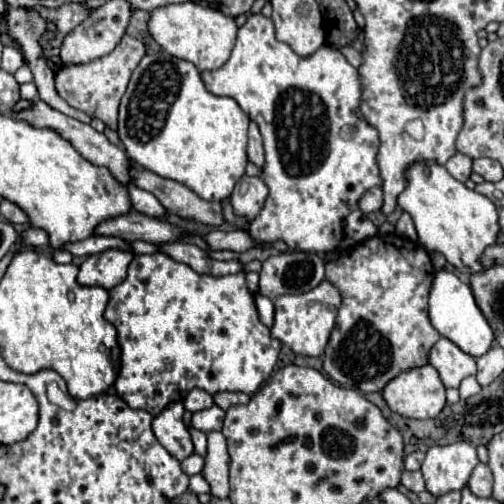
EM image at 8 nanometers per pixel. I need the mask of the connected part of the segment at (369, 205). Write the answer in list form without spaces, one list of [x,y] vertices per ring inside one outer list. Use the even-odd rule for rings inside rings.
[[[381,187],[369,189],[369,191],[361,197],[361,201],[359,201],[359,209],[361,209],[363,213],[379,211],[381,205],[383,205],[383,191],[381,191]]]

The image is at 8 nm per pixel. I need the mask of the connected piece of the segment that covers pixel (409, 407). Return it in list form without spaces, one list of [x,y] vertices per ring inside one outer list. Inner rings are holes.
[[[431,365],[399,373],[381,395],[391,411],[409,419],[431,419],[445,407],[445,387]]]

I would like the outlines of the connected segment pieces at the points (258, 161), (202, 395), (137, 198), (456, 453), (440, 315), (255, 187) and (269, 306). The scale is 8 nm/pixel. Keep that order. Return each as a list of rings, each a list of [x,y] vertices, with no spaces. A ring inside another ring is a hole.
[[[255,121],[249,123],[249,145],[247,145],[247,155],[249,161],[253,161],[257,167],[263,167],[265,163],[265,155],[263,155],[263,141],[261,141],[261,133]]]
[[[195,389],[183,399],[183,405],[185,405],[187,411],[195,413],[195,411],[201,411],[201,409],[209,409],[213,405],[213,397],[203,389]]]
[[[129,185],[129,195],[131,195],[135,211],[139,211],[143,215],[149,215],[149,217],[163,217],[163,215],[167,215],[167,209],[149,191],[143,191],[143,189],[135,187],[135,185]]]
[[[465,441],[451,443],[445,447],[431,447],[421,465],[427,491],[439,497],[449,491],[463,489],[477,463],[479,459],[475,447]]]
[[[437,271],[433,285],[431,285],[431,295],[429,295],[429,319],[431,325],[447,339],[451,339],[457,347],[461,347],[465,353],[473,357],[481,357],[483,353],[489,351],[493,343],[493,331],[489,323],[485,321],[483,313],[479,311],[471,287],[463,283],[455,273],[451,271]]]
[[[243,175],[243,179],[239,179],[239,183],[235,185],[235,191],[231,193],[231,205],[237,215],[243,215],[249,221],[253,221],[259,209],[263,207],[265,197],[267,197],[265,183],[259,177]]]
[[[255,293],[255,307],[257,307],[261,323],[267,325],[267,327],[271,327],[273,325],[273,311],[275,311],[273,301],[267,299],[267,297],[263,297],[263,295],[259,295],[259,293]]]

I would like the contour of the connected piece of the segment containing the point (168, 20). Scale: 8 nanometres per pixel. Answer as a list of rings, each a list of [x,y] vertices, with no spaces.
[[[197,3],[165,5],[151,11],[149,31],[153,39],[173,57],[191,61],[199,71],[219,69],[231,55],[237,37],[237,25],[233,17],[223,15],[219,9],[203,7]]]

